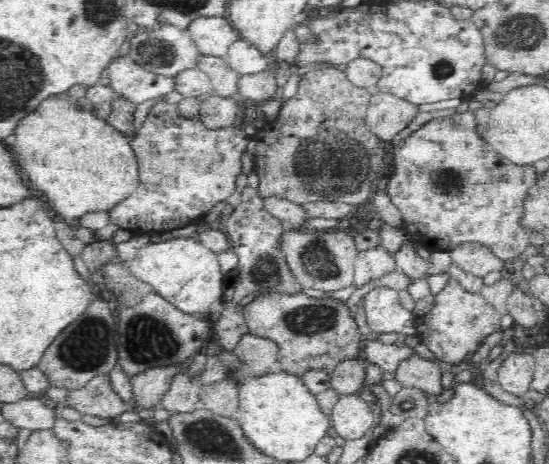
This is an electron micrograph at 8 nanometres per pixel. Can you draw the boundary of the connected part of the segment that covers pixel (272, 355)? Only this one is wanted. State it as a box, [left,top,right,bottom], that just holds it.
[233,334,278,380]

